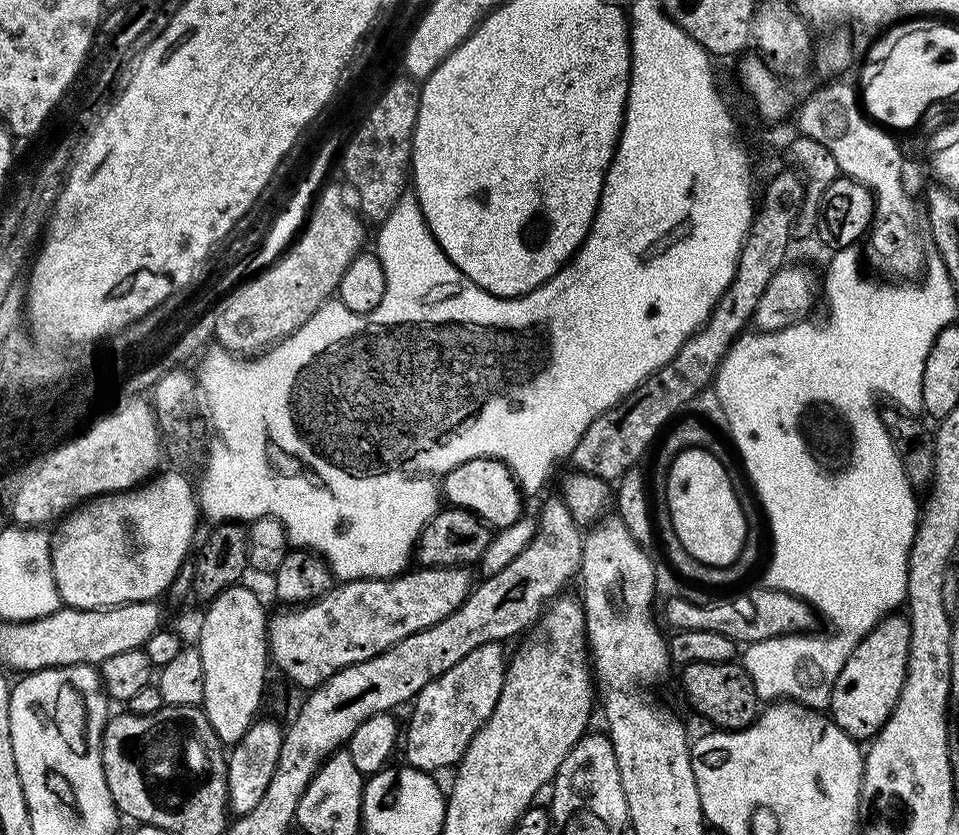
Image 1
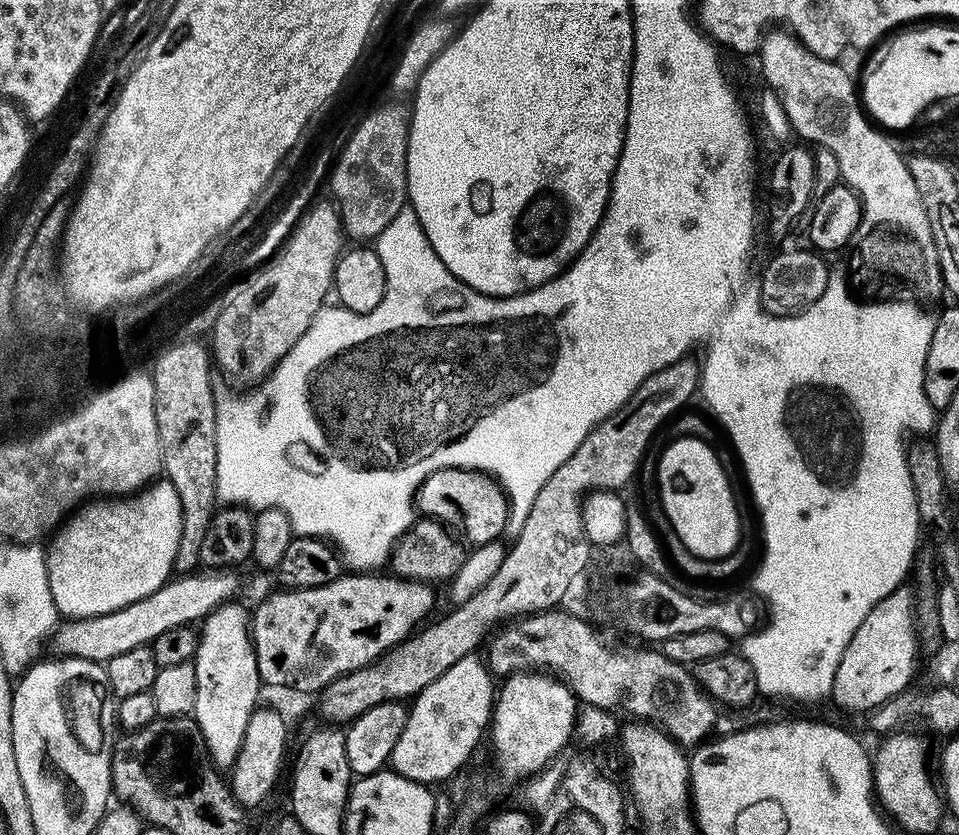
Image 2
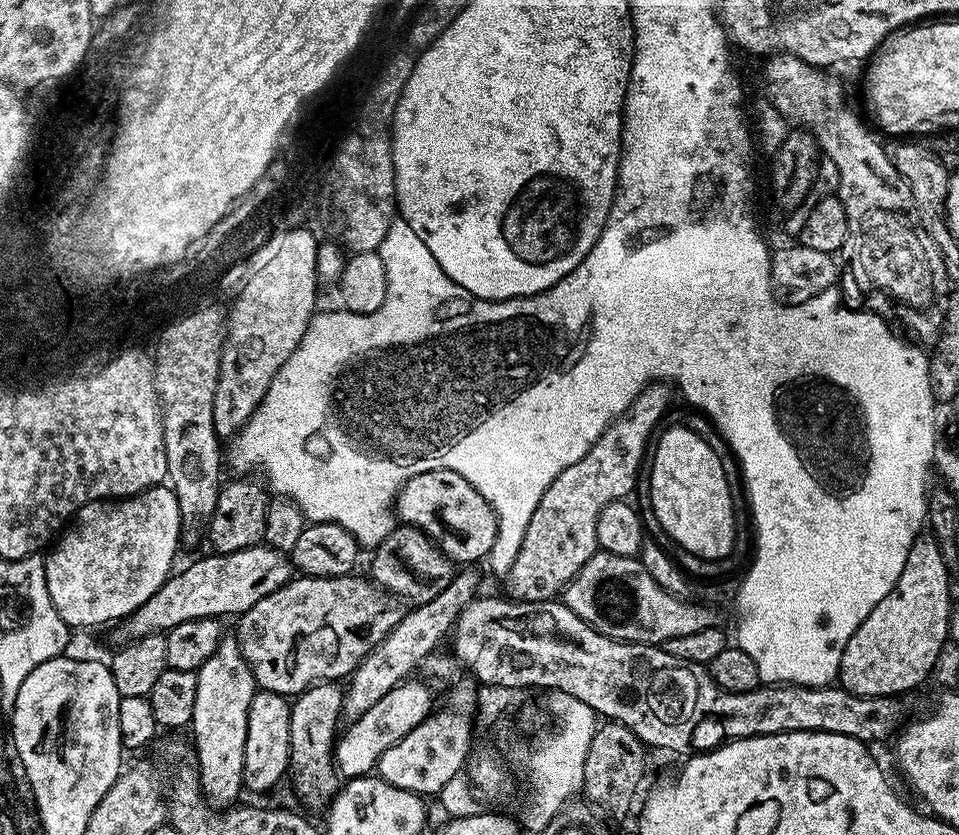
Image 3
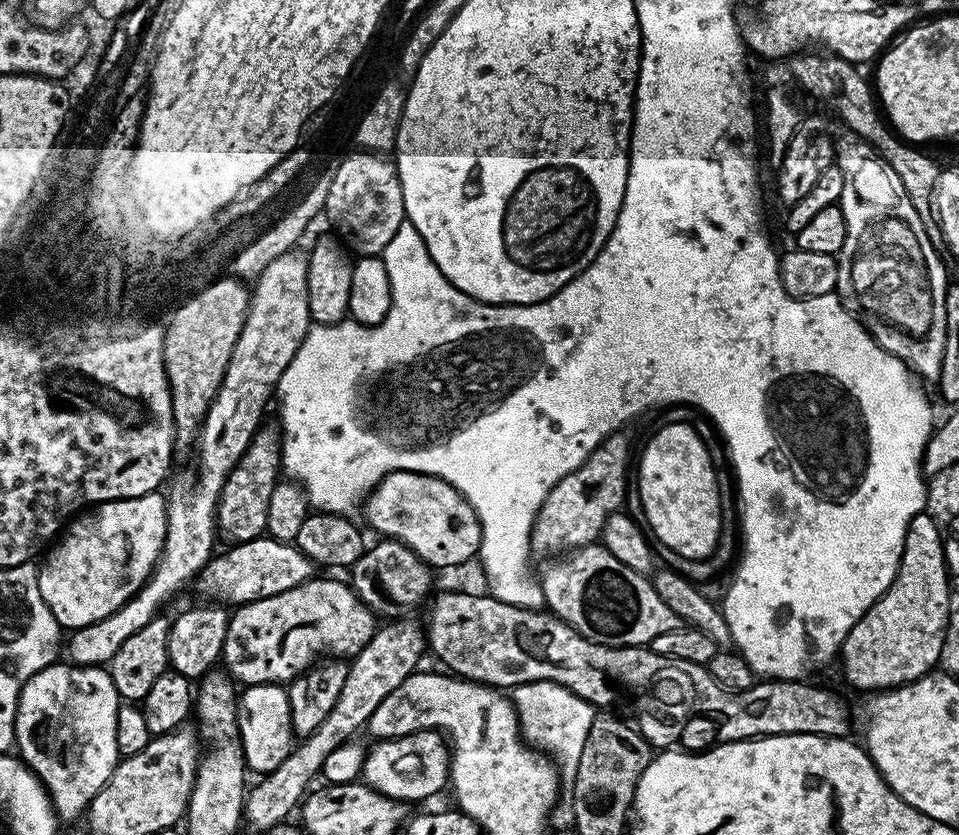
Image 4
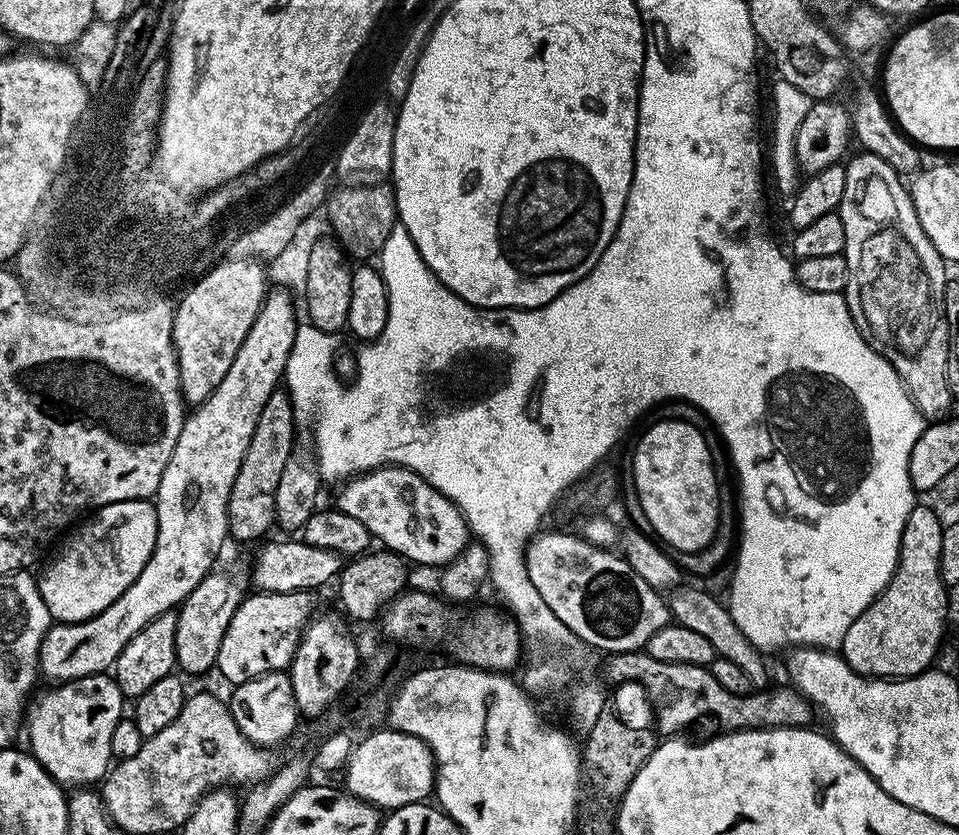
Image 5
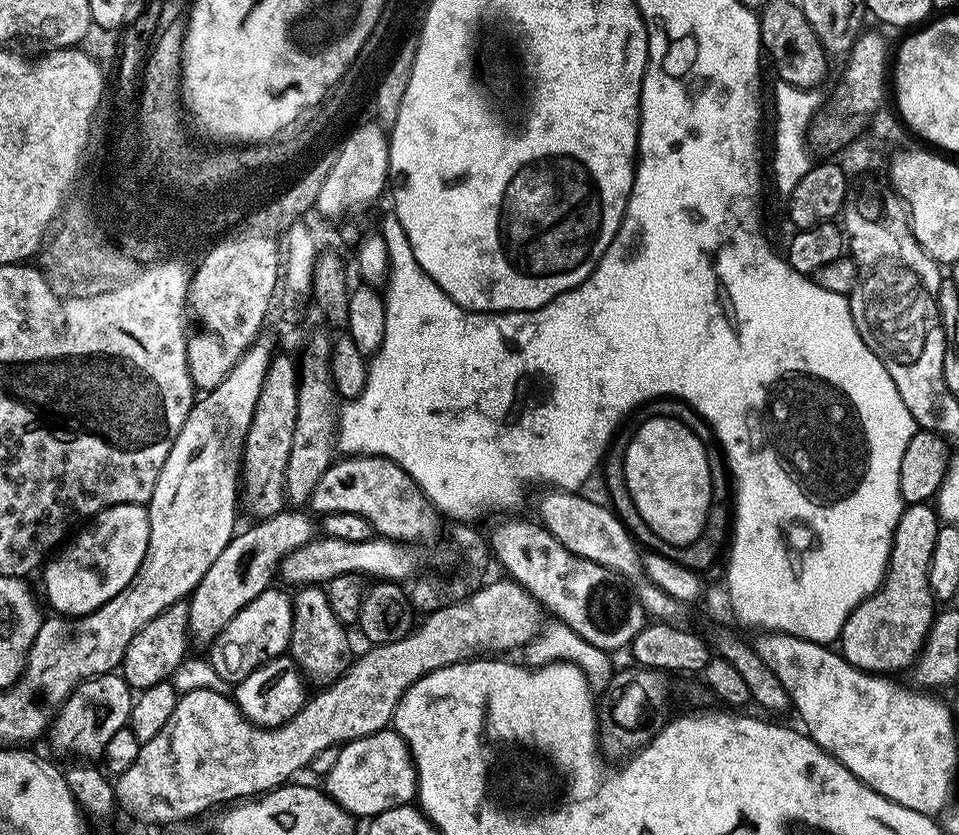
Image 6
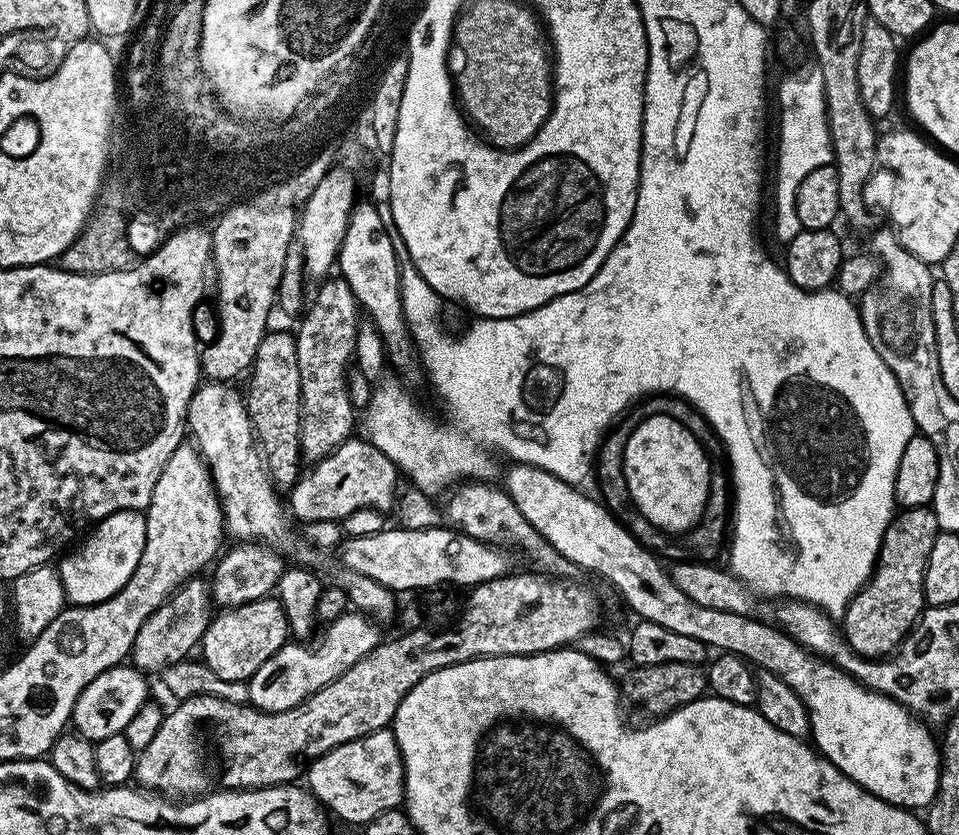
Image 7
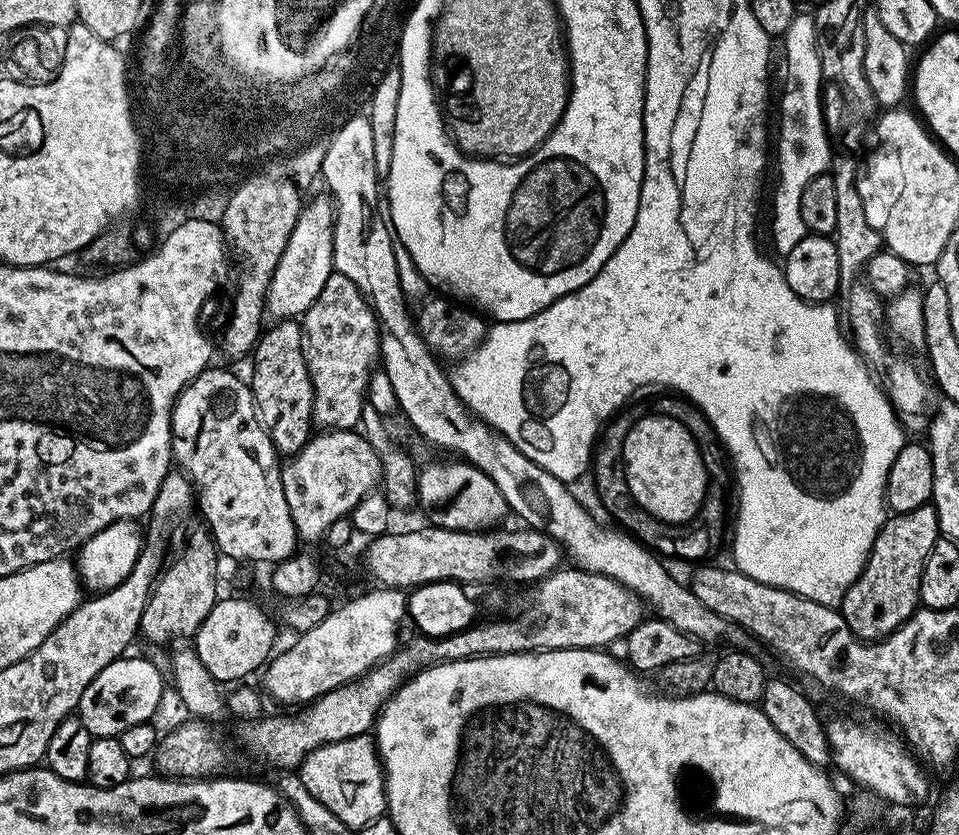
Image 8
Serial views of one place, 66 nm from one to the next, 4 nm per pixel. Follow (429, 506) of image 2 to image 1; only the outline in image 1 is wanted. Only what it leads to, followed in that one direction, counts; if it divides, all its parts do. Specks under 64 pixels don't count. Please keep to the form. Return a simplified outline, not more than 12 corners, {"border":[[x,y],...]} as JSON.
{"border":[[470,458],[442,477],[451,507],[496,530],[526,512],[504,461]]}

